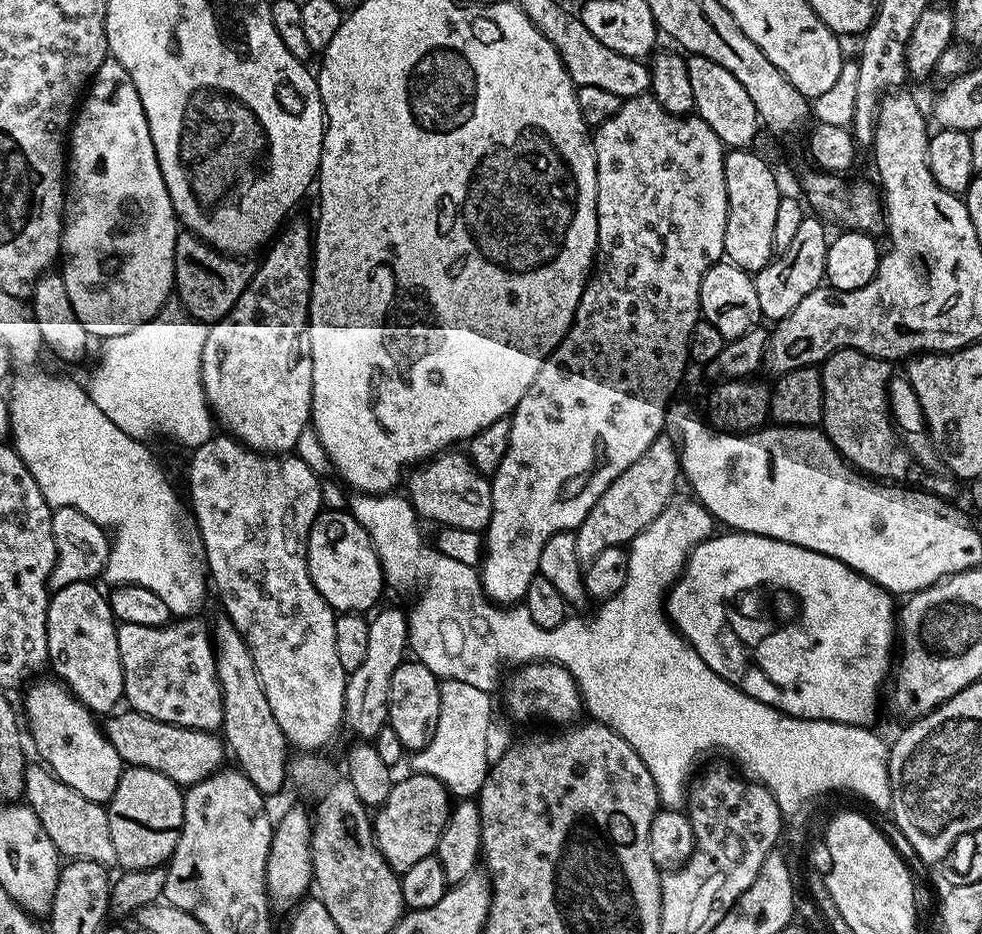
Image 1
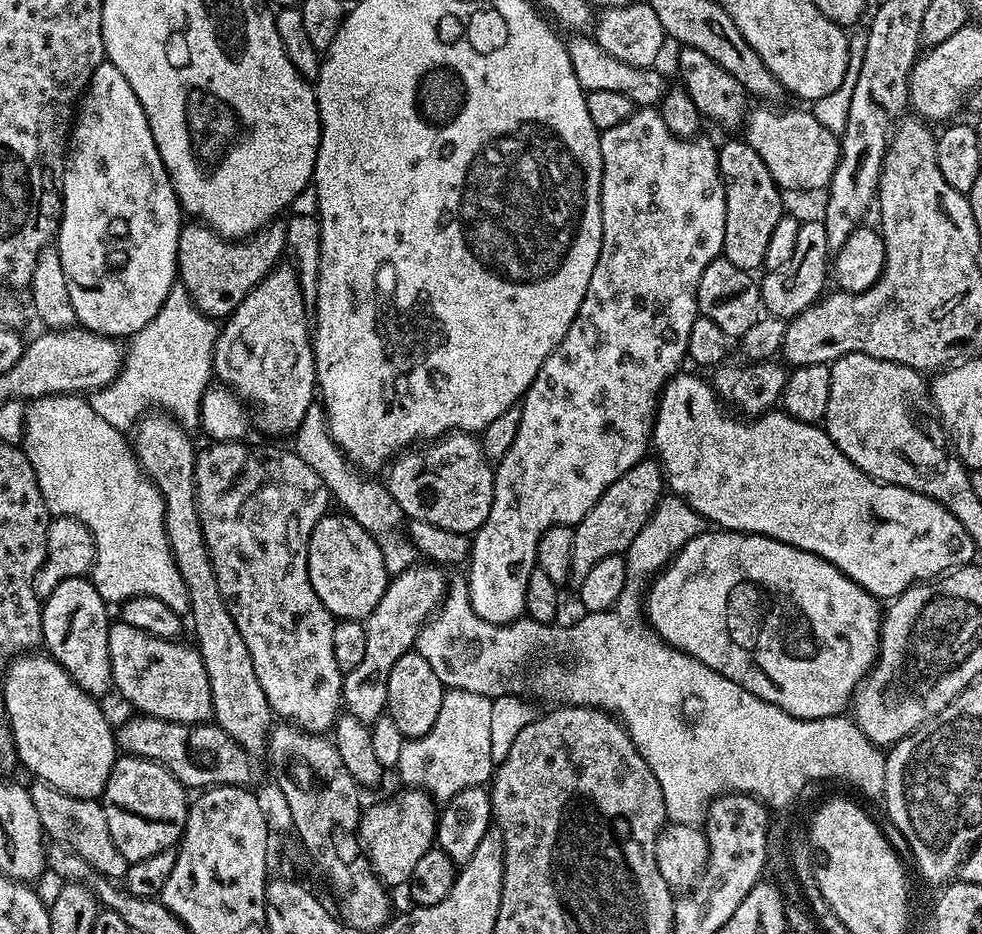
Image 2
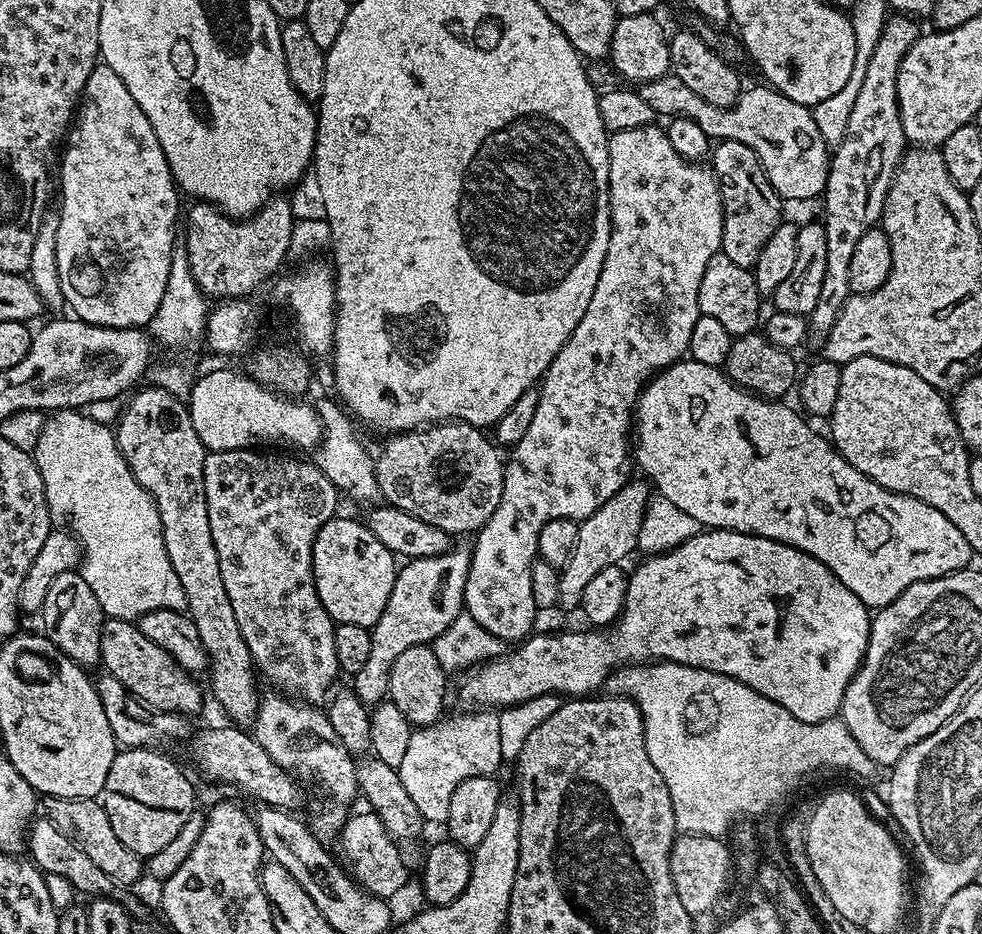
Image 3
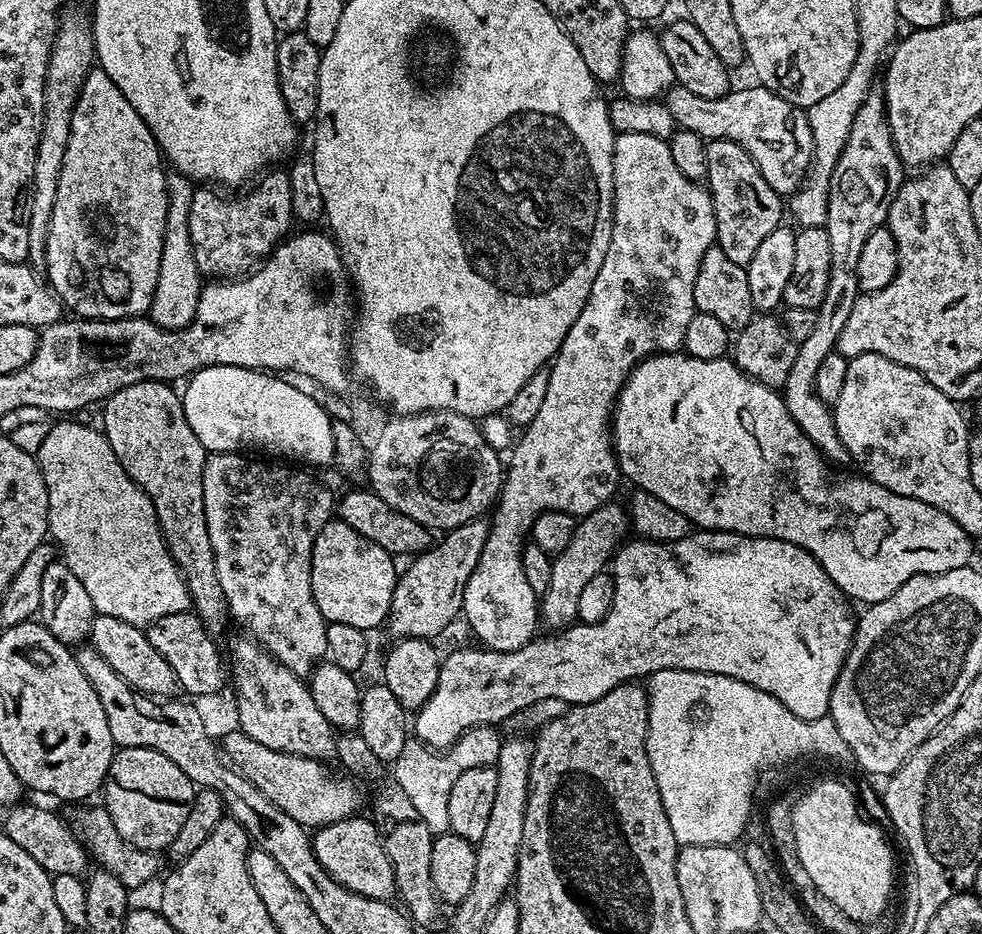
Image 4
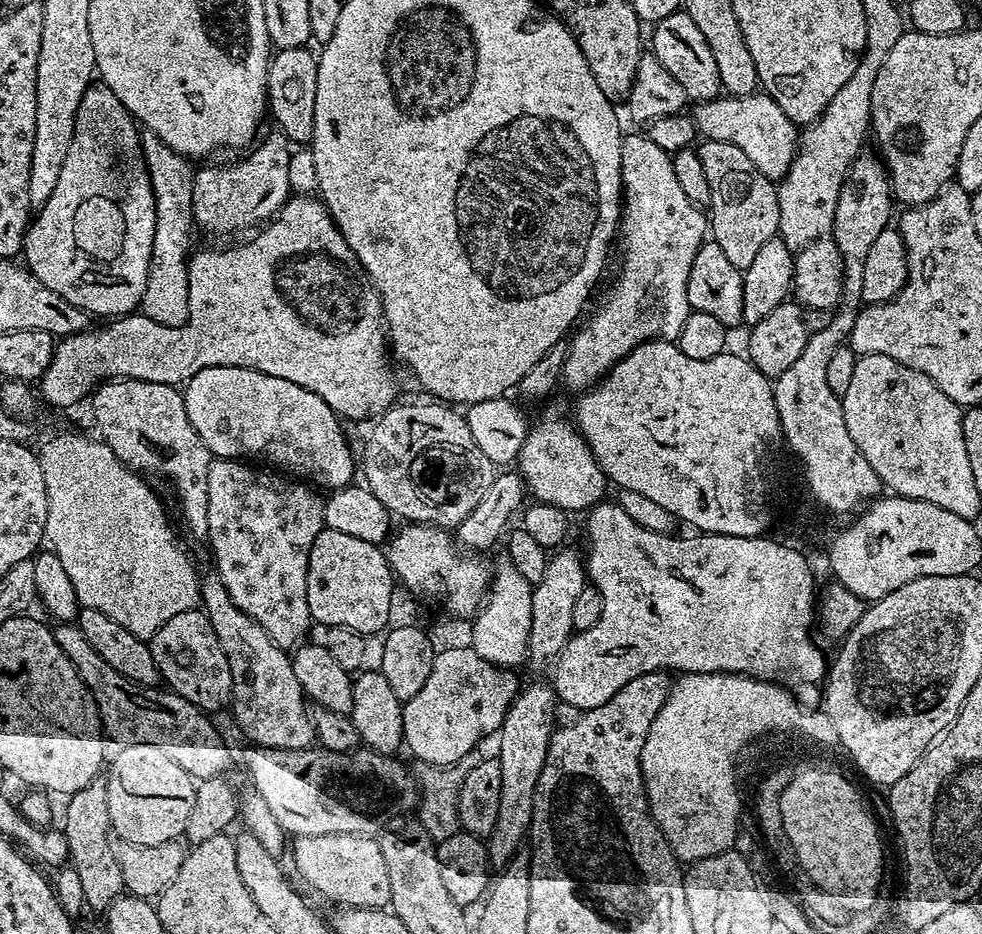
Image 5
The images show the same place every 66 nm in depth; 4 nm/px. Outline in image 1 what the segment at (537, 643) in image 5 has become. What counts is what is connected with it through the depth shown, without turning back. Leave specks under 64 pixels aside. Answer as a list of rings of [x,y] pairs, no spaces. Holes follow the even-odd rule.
[[[662,434],[654,442],[650,442],[650,446],[646,446],[646,454],[642,454],[638,462],[626,466],[626,470],[622,470],[622,474],[618,474],[618,478],[610,482],[602,498],[594,502],[590,514],[586,514],[580,527],[575,529],[576,549],[581,565],[586,566],[610,546],[631,544],[634,537],[642,534],[642,530],[646,530],[646,526],[650,526],[650,522],[654,522],[654,518],[662,514],[677,491],[676,479],[679,481],[681,476],[677,441],[671,435]]]

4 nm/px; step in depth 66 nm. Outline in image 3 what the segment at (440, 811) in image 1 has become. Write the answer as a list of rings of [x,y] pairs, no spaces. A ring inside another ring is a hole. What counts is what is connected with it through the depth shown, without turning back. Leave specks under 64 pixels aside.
[[[371,810],[363,811],[349,815],[348,821],[344,823],[344,829],[338,837],[339,859],[346,865],[352,879],[365,892],[381,898],[393,898],[392,896],[398,895],[403,890],[404,883],[408,880],[408,868],[404,865],[403,854],[400,853],[403,851],[384,831],[384,823],[380,821],[379,816]]]

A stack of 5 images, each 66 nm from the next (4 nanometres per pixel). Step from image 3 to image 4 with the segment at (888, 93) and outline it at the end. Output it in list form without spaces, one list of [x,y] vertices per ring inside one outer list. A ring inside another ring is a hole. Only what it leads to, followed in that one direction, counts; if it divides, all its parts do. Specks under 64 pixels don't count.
[[[872,87],[866,94],[862,106],[858,106],[858,114],[854,116],[854,126],[850,126],[850,138],[846,140],[846,146],[838,158],[838,162],[832,171],[830,178],[830,194],[828,195],[828,237],[830,238],[830,282],[826,282],[826,294],[822,298],[819,308],[816,309],[816,321],[814,331],[801,342],[796,350],[794,366],[790,370],[790,378],[786,378],[782,389],[784,405],[798,424],[806,438],[810,440],[820,451],[821,456],[829,465],[848,464],[850,457],[846,446],[842,446],[842,438],[838,438],[838,430],[832,421],[832,409],[818,398],[814,392],[814,374],[818,374],[818,366],[826,359],[826,354],[836,351],[838,334],[842,334],[842,326],[846,326],[850,318],[850,310],[854,310],[854,302],[862,295],[858,286],[858,261],[862,254],[862,246],[874,230],[885,227],[888,211],[892,205],[892,199],[896,191],[906,179],[906,169],[900,163],[900,156],[894,146],[894,138],[890,134],[890,122],[888,111],[884,101],[883,91],[879,87]]]

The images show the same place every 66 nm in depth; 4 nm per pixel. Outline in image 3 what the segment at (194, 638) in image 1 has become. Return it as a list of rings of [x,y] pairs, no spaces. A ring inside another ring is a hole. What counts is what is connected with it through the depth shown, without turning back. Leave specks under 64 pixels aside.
[[[105,619],[100,627],[100,664],[107,675],[118,678],[122,686],[136,697],[137,701],[162,712],[179,712],[185,718],[192,715],[204,704],[200,693],[199,679],[187,672],[162,646],[150,642],[146,634],[131,620]]]

